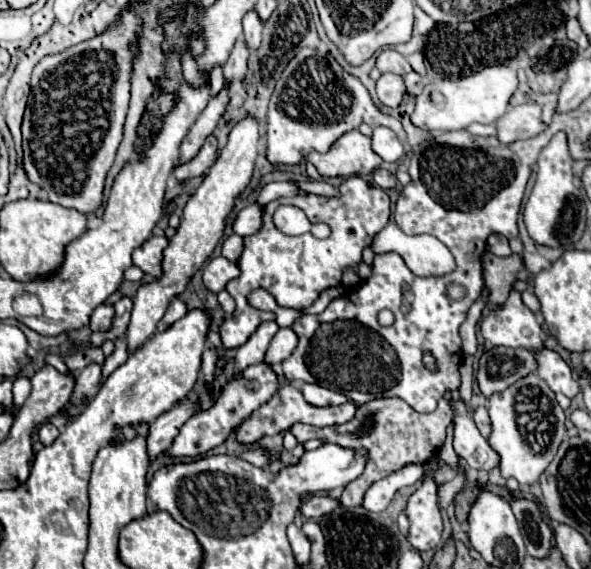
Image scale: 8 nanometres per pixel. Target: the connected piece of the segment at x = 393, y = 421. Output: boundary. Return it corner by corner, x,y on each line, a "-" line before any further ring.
379,398
379,400
371,400
363,406
359,406
357,414
353,420
339,424
339,426
327,426
327,428
315,428
309,424
293,424
291,426
291,434
297,438
297,442
307,442
311,438
327,438
327,442
339,444
339,446
347,446
347,448
367,448
371,458
363,470
363,474
351,482
351,486
347,486
343,490
341,496
341,504
350,508
359,506
363,502
365,490
389,476
391,472
403,468
405,464
423,464
431,458
431,454
435,454
435,450
443,444
445,440
445,430
451,424
451,400
449,398
441,398
439,406
435,412
431,414
419,414
415,412
407,402
403,402
401,398

